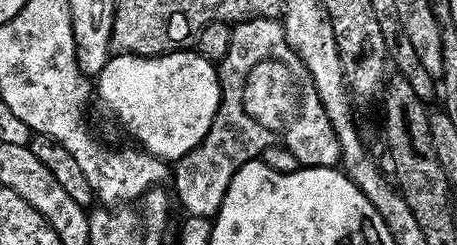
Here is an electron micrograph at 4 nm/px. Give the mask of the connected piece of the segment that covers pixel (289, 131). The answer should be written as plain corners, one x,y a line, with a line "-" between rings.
250,17
248,21
236,22
232,31
231,47
227,47
227,55
219,62
217,71
219,100
215,119
202,136
201,144
186,150
171,169
171,186
186,209
184,212
191,217
216,217
235,171
248,161
258,160
268,145
287,147
301,167
336,166
341,159
339,139
331,127
331,119
323,111
319,91
315,91
307,67
287,43
284,24
272,17

